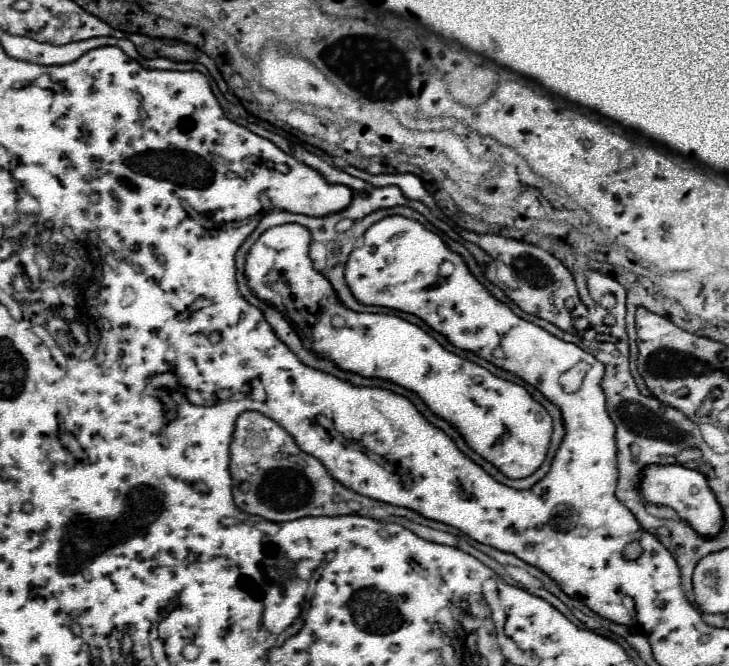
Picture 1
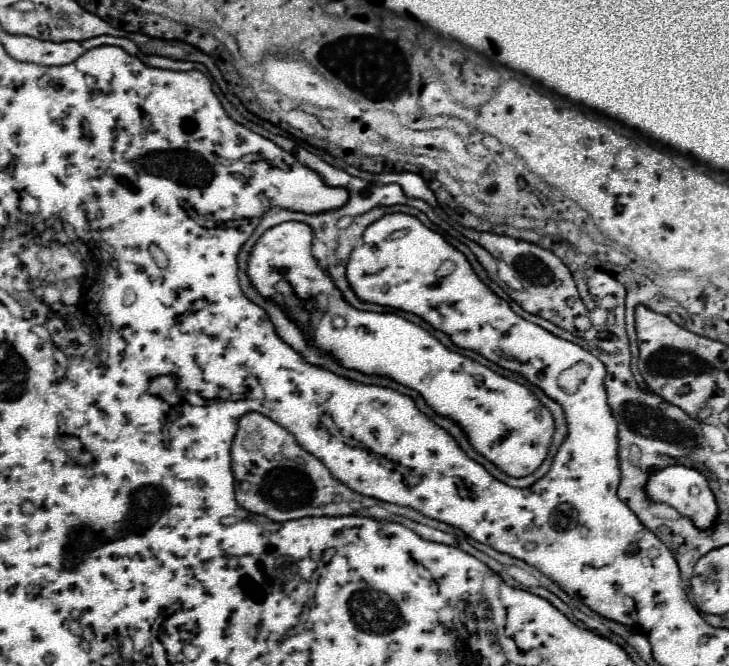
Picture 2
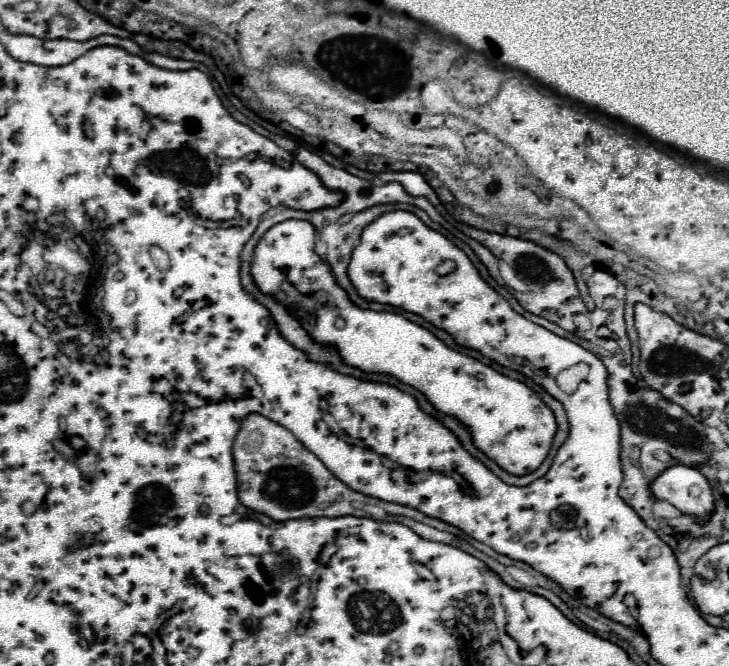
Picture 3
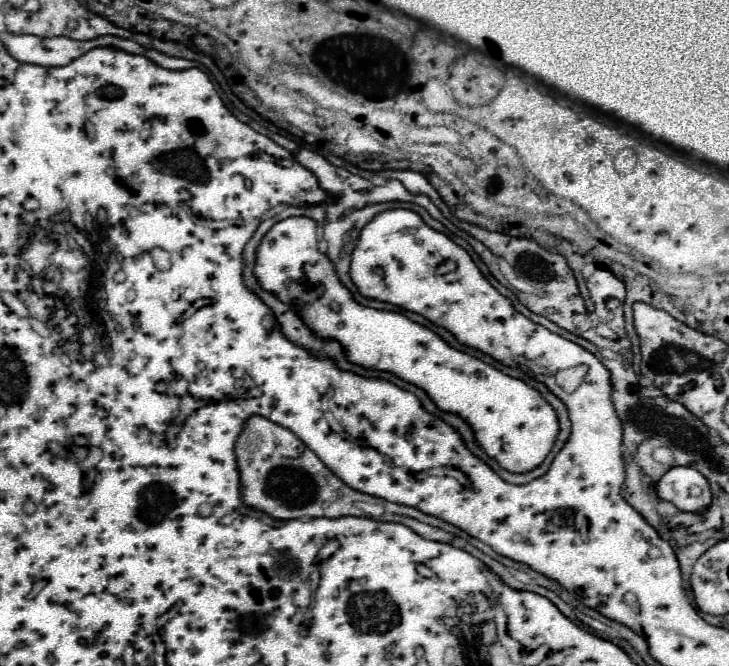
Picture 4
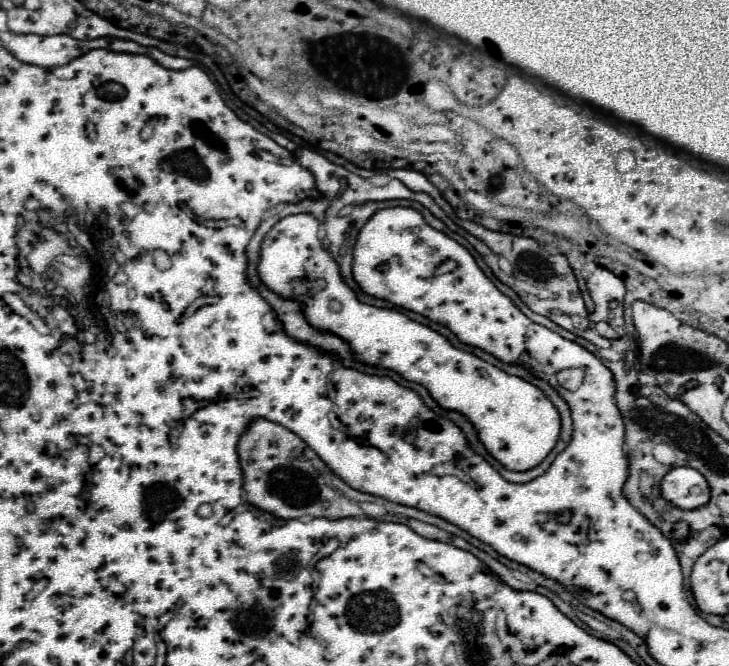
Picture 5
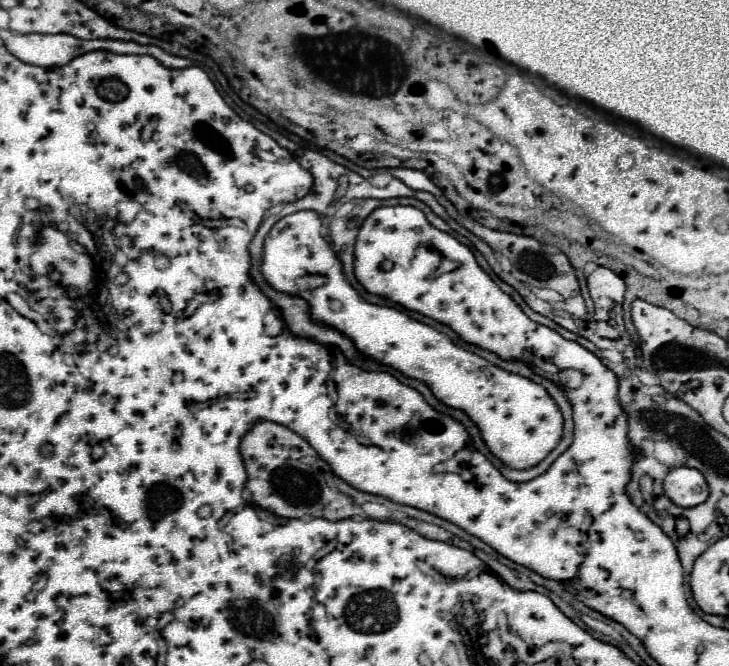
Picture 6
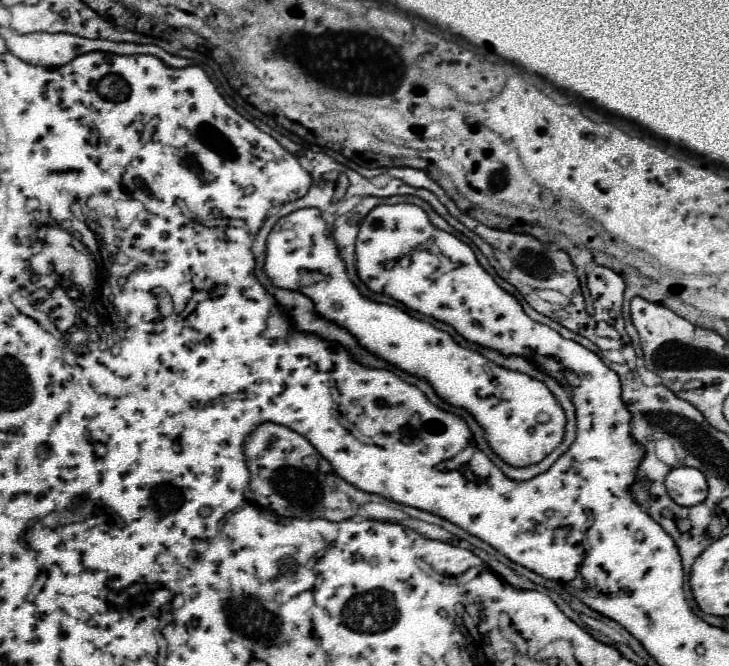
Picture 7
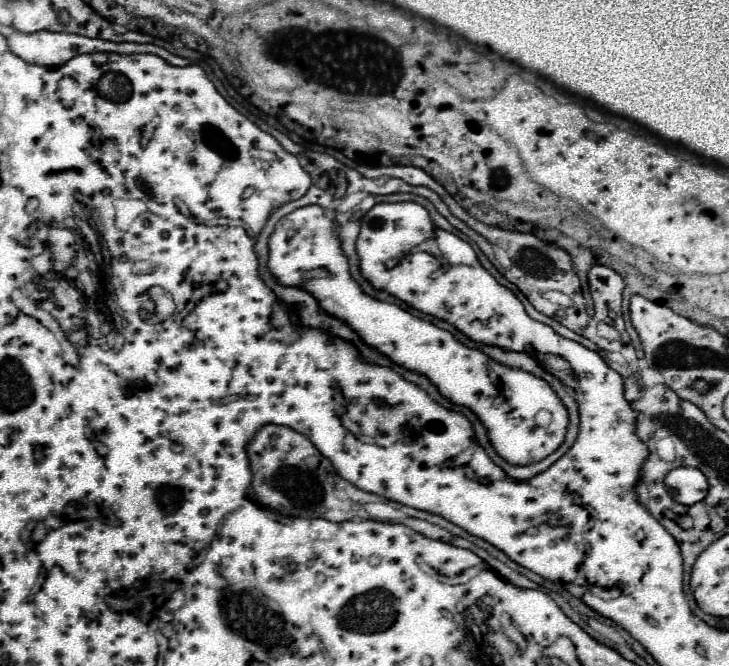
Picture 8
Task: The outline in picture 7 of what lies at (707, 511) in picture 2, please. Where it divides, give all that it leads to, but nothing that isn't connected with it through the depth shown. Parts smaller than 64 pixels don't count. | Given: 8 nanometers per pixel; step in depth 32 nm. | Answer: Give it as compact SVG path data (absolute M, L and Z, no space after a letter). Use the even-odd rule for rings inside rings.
M688 466L670 470L670 474L666 476L666 490L672 496L672 500L680 506L700 504L708 496L708 484L706 484L704 474L698 470L698 486L696 486L696 480L694 480L694 484L692 484L692 480L688 480Z

